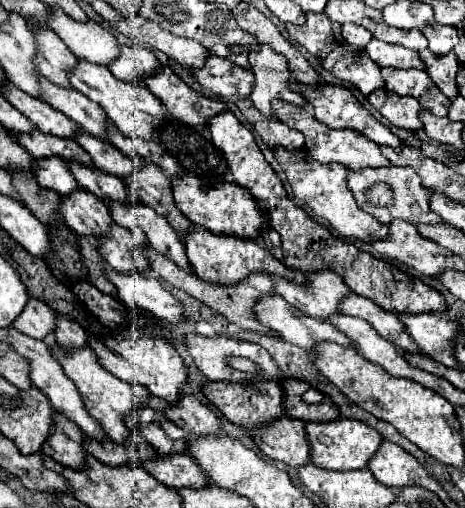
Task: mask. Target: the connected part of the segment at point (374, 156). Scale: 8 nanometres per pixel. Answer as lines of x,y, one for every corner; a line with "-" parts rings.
275,102
275,112
279,114
279,118
289,126
299,130
305,136
305,148
307,152
321,164
329,164
329,162
337,162
343,164
349,170
365,170
365,168
383,168
383,166
391,166
389,160
381,154
379,146
367,138
359,138
359,134
355,134
353,130
333,130
329,126
323,126
315,116
313,110
309,106
309,110
299,110
299,106
289,106
287,102

